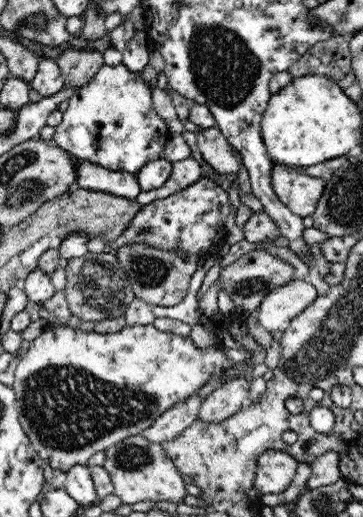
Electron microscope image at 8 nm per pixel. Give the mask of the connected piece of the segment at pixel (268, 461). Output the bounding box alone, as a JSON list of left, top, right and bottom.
[254,450,299,496]

